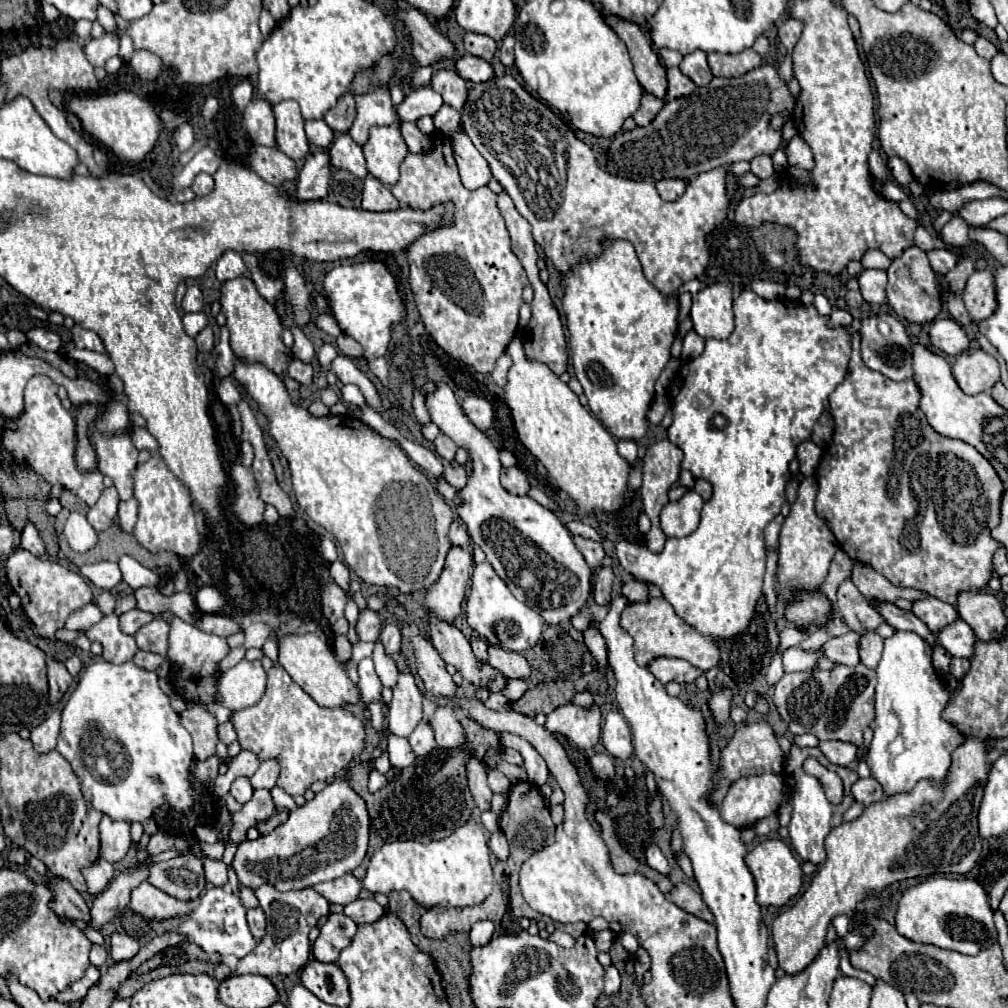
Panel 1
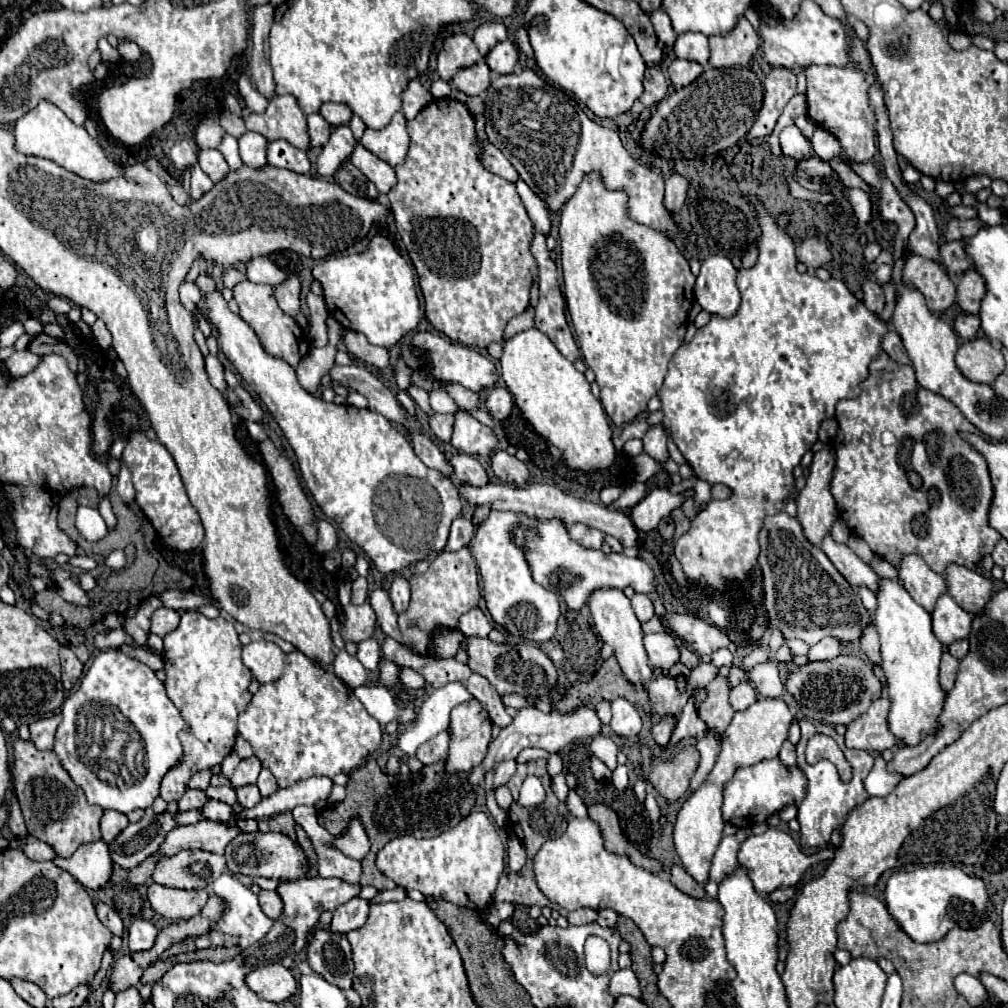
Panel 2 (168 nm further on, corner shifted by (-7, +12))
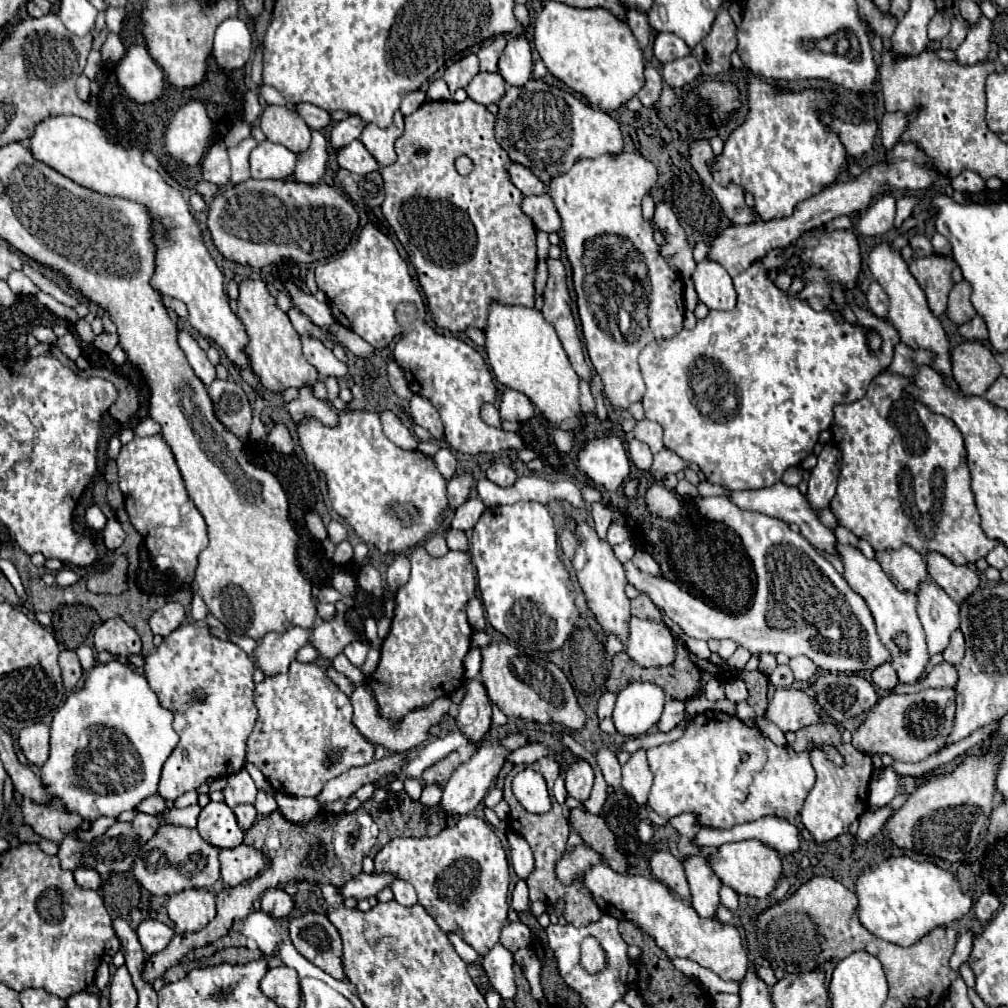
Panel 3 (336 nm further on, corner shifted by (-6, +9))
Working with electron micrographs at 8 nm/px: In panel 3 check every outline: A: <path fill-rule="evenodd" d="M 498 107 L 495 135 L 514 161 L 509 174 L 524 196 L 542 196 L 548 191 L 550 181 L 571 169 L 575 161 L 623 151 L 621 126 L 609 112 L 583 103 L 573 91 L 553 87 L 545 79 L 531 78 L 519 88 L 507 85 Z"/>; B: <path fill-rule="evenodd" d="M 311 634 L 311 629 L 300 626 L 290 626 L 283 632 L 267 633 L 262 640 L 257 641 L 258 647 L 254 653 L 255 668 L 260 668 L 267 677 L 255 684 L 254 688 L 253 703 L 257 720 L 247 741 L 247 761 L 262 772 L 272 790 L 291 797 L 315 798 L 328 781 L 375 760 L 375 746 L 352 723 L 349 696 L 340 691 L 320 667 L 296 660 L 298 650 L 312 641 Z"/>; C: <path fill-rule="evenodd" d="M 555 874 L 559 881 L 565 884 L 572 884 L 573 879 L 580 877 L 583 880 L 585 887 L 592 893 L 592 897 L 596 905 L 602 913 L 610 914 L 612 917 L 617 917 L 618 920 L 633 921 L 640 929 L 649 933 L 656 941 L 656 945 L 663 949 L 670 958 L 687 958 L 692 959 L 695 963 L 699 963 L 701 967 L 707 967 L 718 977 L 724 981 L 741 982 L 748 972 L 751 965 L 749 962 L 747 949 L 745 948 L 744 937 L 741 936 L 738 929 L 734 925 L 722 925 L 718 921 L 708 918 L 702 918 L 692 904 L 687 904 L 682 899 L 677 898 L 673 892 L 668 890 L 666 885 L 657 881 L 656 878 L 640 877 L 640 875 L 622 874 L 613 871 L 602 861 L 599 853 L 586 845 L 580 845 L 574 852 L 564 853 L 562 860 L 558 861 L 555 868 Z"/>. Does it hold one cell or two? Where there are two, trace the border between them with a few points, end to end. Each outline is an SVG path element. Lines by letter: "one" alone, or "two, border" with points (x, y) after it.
A: two, border (514, 162), (528, 166), (546, 186)
B: two, border (295, 660), (285, 672), (267, 676)
C: one

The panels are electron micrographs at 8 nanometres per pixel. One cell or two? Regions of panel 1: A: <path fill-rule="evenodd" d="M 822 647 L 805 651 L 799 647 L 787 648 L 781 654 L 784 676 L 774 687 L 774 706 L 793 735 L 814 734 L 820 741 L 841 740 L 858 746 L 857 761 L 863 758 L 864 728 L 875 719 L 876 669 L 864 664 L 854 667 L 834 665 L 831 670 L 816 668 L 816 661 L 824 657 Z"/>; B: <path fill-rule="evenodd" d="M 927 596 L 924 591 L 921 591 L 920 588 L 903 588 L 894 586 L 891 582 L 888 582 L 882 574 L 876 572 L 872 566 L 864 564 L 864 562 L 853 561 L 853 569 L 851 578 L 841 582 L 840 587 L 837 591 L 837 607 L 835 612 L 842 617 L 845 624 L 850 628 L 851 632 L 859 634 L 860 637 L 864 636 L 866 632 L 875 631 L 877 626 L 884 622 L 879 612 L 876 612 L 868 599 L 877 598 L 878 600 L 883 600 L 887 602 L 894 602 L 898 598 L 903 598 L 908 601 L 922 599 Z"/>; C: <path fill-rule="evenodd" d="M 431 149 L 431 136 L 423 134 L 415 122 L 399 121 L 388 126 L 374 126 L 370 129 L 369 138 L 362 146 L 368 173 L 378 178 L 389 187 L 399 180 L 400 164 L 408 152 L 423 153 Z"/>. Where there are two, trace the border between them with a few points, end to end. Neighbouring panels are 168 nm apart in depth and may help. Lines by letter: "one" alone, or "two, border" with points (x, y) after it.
A: two, border (815, 668), (799, 671), (784, 673)
B: two, border (851, 578), (855, 587), (867, 599)
C: two, border (398, 122), (401, 137), (409, 150)

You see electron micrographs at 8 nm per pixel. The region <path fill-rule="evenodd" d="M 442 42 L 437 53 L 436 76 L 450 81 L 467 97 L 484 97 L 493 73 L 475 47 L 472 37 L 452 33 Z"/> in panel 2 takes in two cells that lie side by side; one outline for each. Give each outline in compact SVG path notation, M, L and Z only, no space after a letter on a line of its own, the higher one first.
M452 33L442 41L437 53L436 73L441 79L450 81L452 76L461 68L481 62L484 57L475 44L472 37L462 33Z
M481 60L481 62L459 69L452 76L450 83L452 83L452 86L455 86L456 90L466 94L467 97L484 97L487 87L490 85L490 77L492 75L492 70L489 69L487 63Z

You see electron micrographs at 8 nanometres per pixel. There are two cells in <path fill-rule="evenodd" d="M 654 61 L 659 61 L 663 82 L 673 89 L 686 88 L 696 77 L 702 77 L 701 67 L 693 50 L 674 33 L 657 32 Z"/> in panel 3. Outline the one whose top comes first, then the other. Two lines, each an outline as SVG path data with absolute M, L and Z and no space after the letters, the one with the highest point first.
M657 32L655 38L654 61L659 61L660 65L693 54L693 50L680 37L674 36L674 33Z
M695 54L673 59L661 65L663 82L673 89L686 88L686 83L692 83L696 77L702 77L701 67Z

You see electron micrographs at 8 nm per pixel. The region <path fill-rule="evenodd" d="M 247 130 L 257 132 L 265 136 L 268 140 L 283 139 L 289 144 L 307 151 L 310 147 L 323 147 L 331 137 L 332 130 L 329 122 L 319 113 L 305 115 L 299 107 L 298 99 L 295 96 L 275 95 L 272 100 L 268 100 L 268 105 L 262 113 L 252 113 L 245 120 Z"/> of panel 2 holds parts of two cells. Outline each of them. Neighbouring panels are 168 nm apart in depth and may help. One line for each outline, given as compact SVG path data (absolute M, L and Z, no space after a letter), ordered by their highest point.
M275 95L262 113L252 113L245 120L247 130L268 140L283 139L307 151L310 148L307 118L295 96Z
M319 113L306 115L310 147L323 147L331 137L332 130L329 122Z

